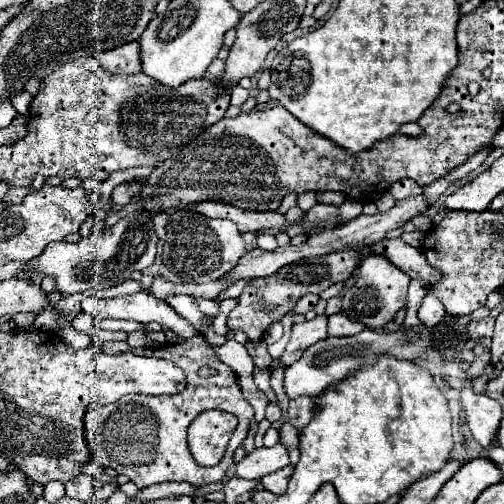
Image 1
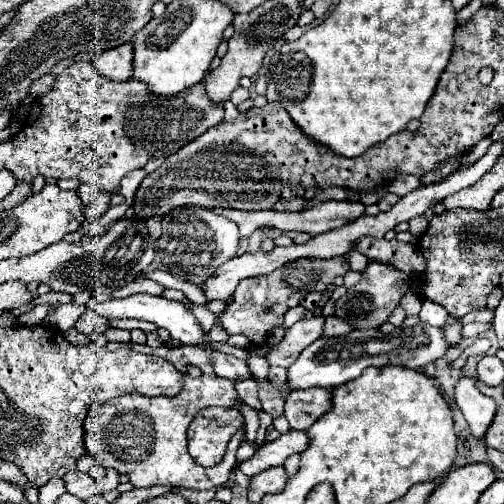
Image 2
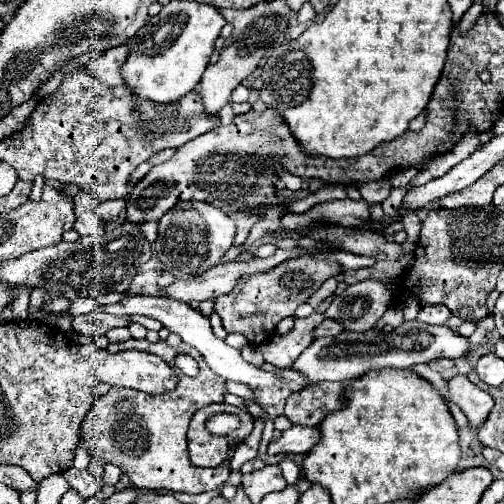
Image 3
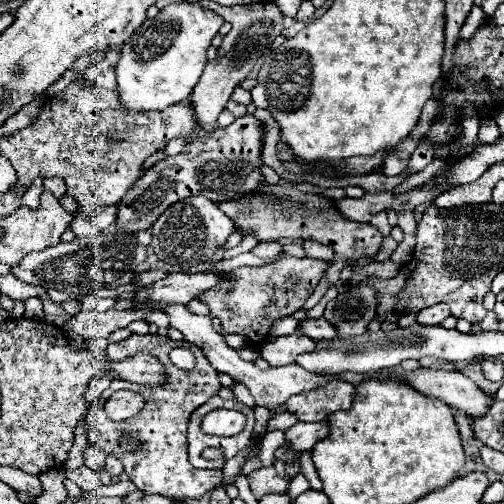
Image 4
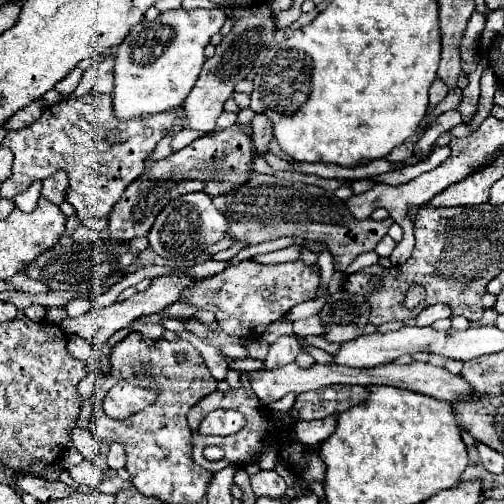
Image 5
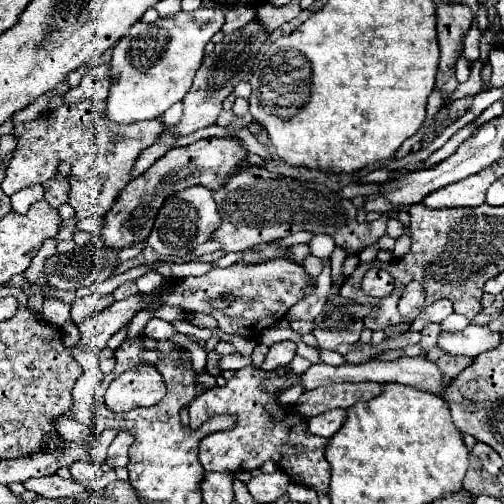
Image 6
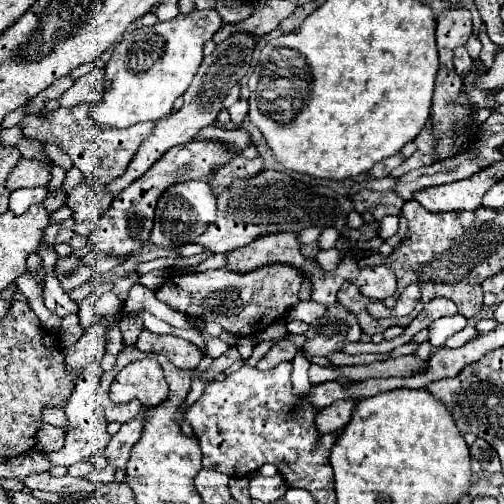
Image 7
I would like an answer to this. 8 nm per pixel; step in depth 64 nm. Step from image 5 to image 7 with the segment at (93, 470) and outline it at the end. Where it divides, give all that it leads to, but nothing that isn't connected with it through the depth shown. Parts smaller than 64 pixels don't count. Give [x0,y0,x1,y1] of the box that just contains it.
[68,462,92,478]

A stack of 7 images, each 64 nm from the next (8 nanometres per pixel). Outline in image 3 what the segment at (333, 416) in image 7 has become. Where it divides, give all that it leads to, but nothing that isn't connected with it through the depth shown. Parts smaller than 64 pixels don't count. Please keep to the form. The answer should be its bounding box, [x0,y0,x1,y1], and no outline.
[268,426,320,456]

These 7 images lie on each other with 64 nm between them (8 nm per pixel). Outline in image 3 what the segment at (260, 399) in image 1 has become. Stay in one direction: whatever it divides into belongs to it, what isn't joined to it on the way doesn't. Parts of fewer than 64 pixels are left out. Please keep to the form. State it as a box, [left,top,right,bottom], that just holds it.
[228,382,254,400]

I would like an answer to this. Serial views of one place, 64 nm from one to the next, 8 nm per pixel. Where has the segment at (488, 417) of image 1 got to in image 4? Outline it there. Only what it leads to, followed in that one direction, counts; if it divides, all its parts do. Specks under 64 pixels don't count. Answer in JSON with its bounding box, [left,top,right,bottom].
[408,368,492,418]

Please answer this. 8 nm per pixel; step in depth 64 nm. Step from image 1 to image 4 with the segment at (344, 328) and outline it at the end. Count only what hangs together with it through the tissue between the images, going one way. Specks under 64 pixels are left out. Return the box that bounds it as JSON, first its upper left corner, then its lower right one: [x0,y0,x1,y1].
[300,318,336,340]

